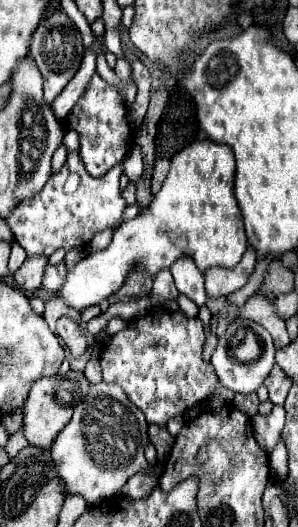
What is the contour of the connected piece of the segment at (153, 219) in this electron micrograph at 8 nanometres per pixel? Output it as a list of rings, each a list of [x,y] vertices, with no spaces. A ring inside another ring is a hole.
[[[198,140],[186,146],[172,158],[170,172],[152,202],[136,218],[114,230],[114,238],[106,250],[92,252],[70,268],[58,296],[68,306],[84,310],[114,294],[130,272],[144,270],[154,278],[184,254],[196,262],[200,272],[212,266],[236,266],[248,248],[248,240],[234,196],[234,172],[236,160],[230,146],[212,140]]]

